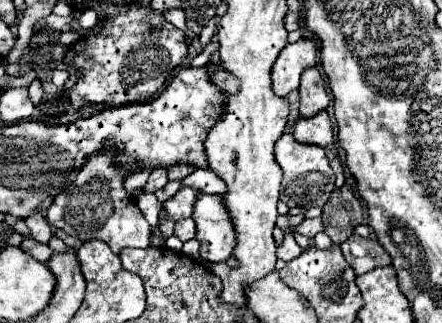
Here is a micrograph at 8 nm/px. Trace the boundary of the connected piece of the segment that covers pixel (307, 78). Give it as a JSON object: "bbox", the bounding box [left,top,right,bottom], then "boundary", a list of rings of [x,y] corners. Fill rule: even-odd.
{"bbox":[299,66,331,118],"boundary":[[[317,66],[307,68],[301,74],[299,94],[301,94],[299,112],[301,112],[303,118],[311,118],[311,116],[315,116],[317,112],[321,112],[321,110],[325,110],[329,106],[331,98],[329,98],[327,90],[325,90],[325,82],[323,82],[323,76],[321,76]]]}

